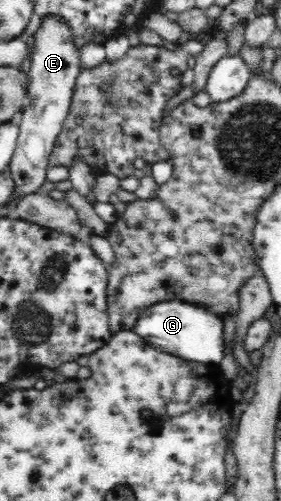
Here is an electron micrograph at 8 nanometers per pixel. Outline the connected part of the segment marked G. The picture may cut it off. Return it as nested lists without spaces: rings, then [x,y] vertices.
[[[165,301],[143,309],[132,331],[146,344],[188,362],[220,365],[224,356],[224,324],[217,313],[185,301]]]

